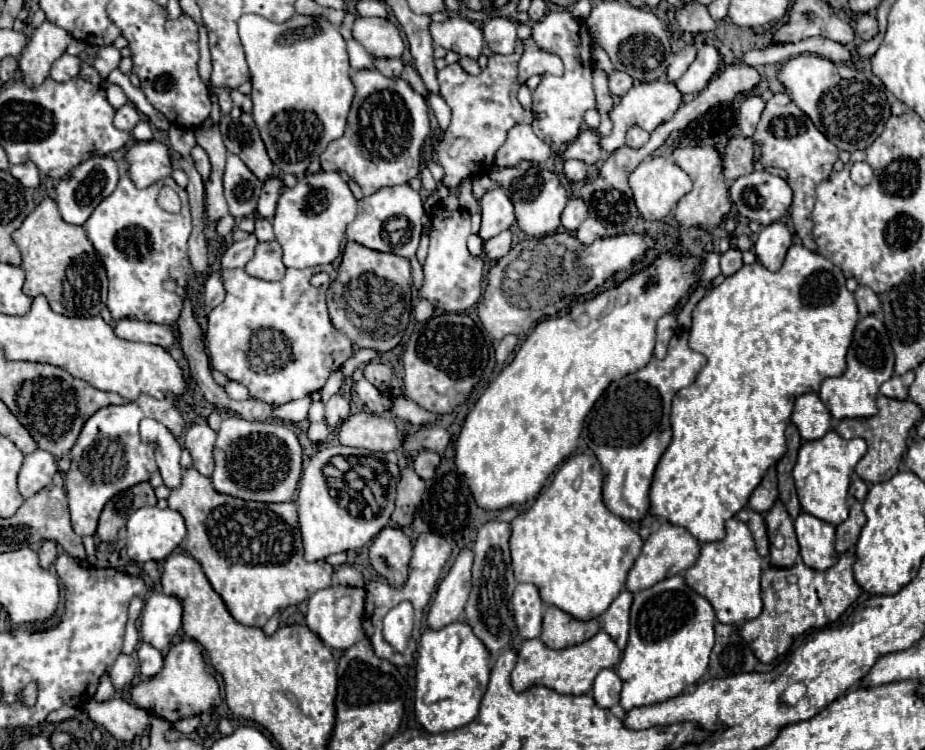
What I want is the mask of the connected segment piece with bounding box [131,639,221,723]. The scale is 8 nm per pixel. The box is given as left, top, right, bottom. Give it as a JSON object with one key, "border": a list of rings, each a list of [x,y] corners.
{"border":[[[183,639],[169,649],[163,661],[163,669],[155,677],[143,679],[133,687],[131,699],[151,715],[175,723],[185,717],[195,717],[207,711],[215,711],[221,703],[221,693],[217,681],[205,671],[205,663],[201,659],[199,647],[191,639]]]}

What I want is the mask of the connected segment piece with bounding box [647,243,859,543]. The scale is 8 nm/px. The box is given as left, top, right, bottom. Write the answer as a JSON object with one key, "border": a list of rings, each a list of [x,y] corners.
{"border":[[[799,243],[789,247],[787,259],[785,259],[783,267],[777,273],[767,271],[759,261],[755,261],[751,265],[743,265],[737,273],[725,277],[725,281],[721,285],[707,291],[703,295],[703,299],[695,305],[691,327],[689,327],[689,349],[705,357],[705,367],[699,371],[695,383],[691,387],[681,389],[673,399],[673,407],[671,407],[673,439],[671,439],[671,445],[667,447],[667,451],[663,453],[663,457],[661,457],[657,469],[655,469],[655,477],[653,477],[651,491],[649,491],[649,511],[647,511],[647,515],[655,517],[655,519],[665,519],[671,525],[687,529],[699,543],[721,541],[725,537],[725,527],[723,527],[725,521],[735,517],[745,507],[745,503],[749,501],[749,495],[761,483],[765,471],[785,455],[785,451],[787,451],[785,427],[787,427],[787,423],[791,419],[795,399],[799,395],[803,395],[803,393],[811,393],[811,391],[817,393],[823,379],[839,377],[845,371],[845,355],[847,355],[847,349],[851,345],[853,325],[857,323],[857,319],[859,319],[857,303],[855,303],[853,293],[849,293],[847,287],[845,287],[845,277],[843,277],[841,269],[837,269],[823,255],[809,253],[809,249],[805,249]]]}

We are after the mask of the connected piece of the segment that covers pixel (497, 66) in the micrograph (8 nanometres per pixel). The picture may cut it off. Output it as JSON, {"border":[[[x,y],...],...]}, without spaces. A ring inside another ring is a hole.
{"border":[[[517,39],[515,53],[511,55],[493,53],[489,57],[489,65],[477,77],[463,71],[459,63],[447,65],[437,73],[441,85],[441,97],[453,111],[451,125],[445,131],[443,141],[435,147],[439,163],[445,169],[443,185],[447,185],[449,189],[455,191],[461,179],[465,177],[489,173],[495,159],[495,151],[505,143],[507,131],[517,123],[533,121],[533,113],[529,109],[523,109],[521,103],[517,101],[517,91],[521,87],[517,65],[521,53],[523,53],[523,41]]]}

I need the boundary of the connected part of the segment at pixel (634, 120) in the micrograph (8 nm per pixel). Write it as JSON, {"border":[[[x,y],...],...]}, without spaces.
{"border":[[[651,81],[651,83],[639,83],[635,87],[631,87],[627,91],[627,95],[621,97],[621,101],[615,105],[615,109],[611,111],[611,119],[613,119],[613,133],[609,137],[601,137],[601,147],[605,151],[613,151],[617,147],[621,147],[625,143],[625,133],[629,129],[629,125],[639,125],[645,131],[653,131],[657,129],[661,123],[669,121],[673,117],[673,113],[679,109],[679,105],[683,103],[683,93],[669,81]]]}

